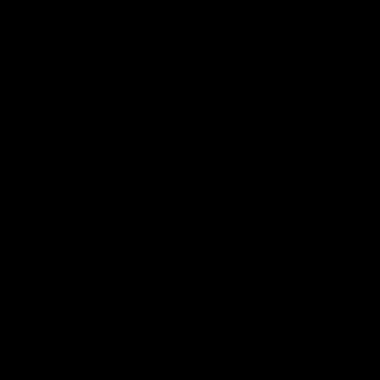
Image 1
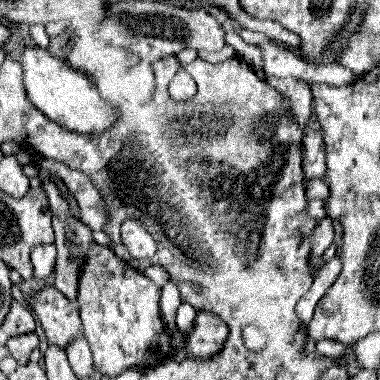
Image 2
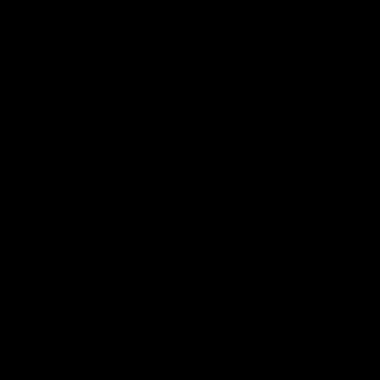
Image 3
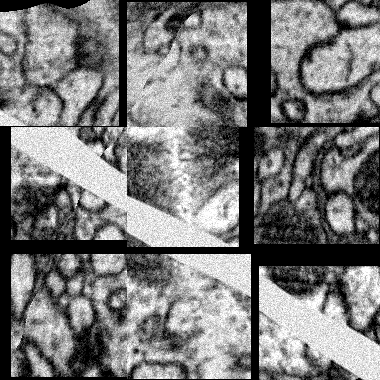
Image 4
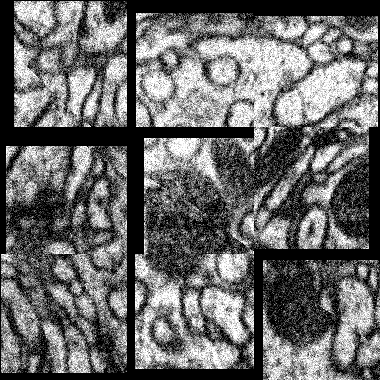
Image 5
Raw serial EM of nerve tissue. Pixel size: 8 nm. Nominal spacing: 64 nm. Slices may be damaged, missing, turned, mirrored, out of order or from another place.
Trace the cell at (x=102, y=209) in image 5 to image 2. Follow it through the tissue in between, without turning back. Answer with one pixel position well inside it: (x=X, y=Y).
(x=313, y=144)

